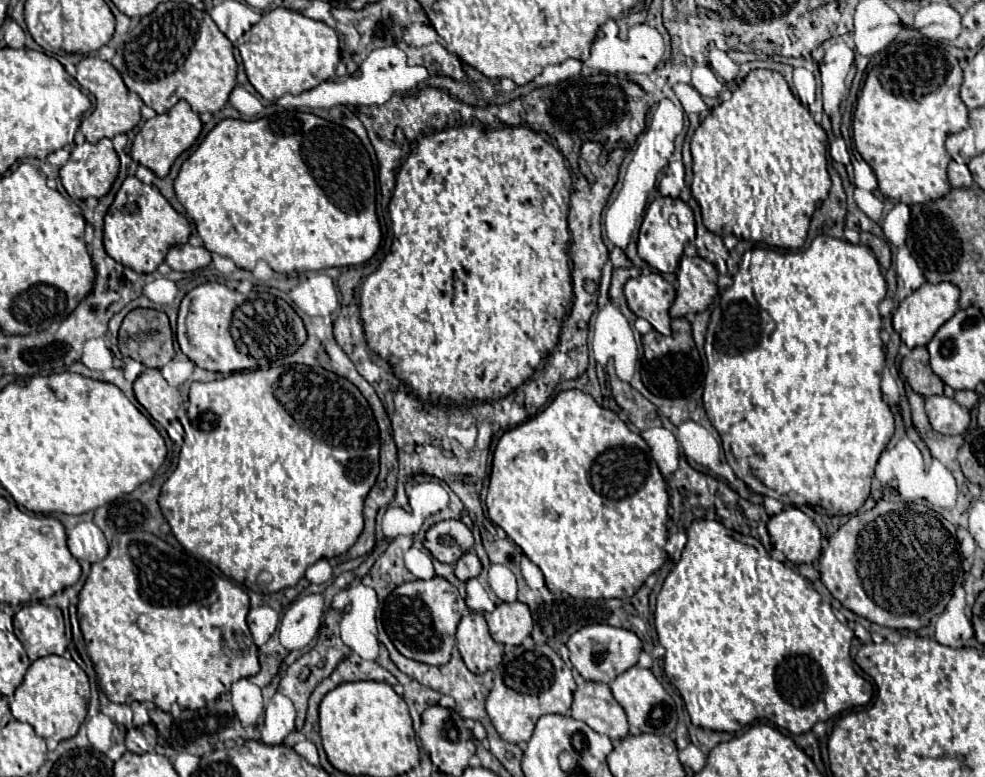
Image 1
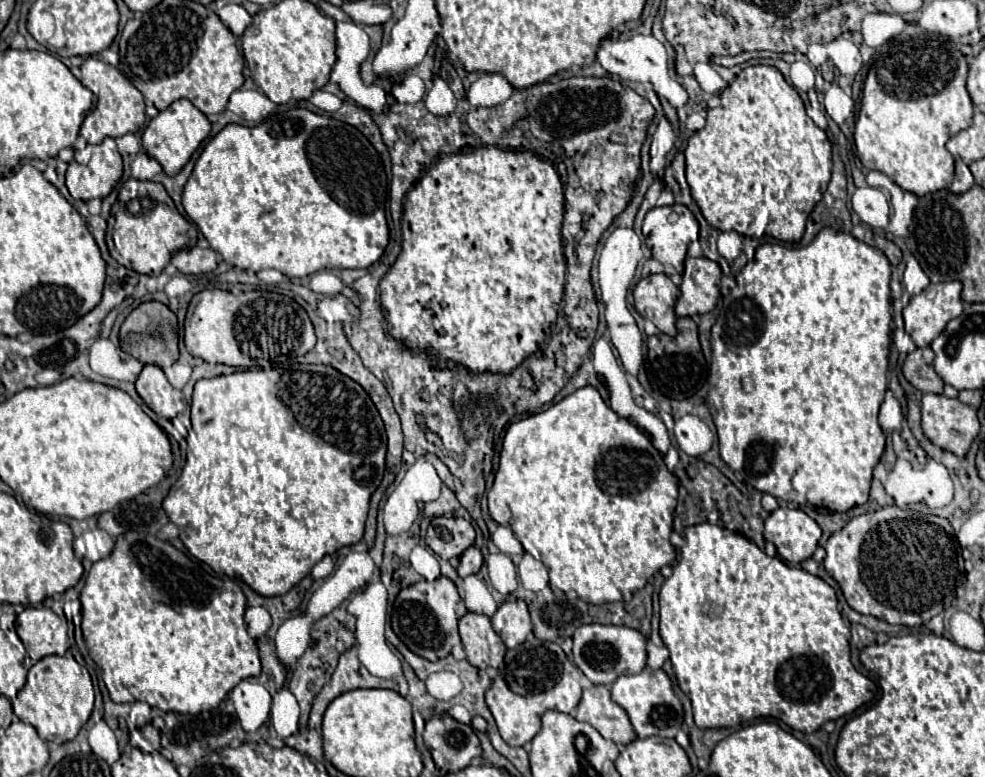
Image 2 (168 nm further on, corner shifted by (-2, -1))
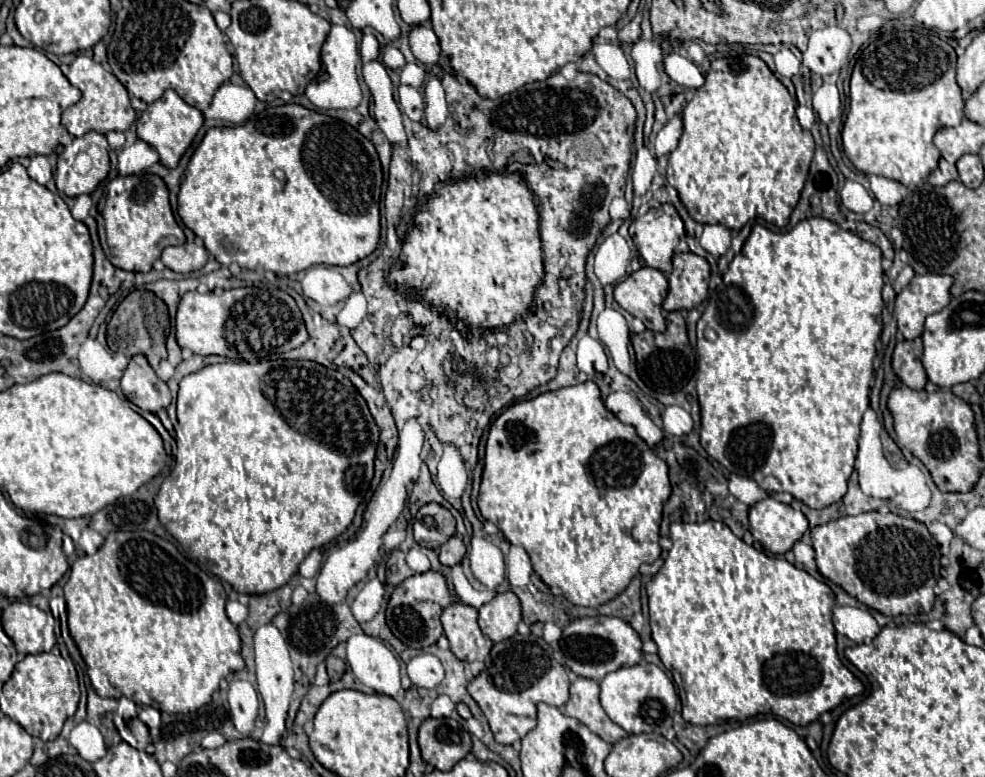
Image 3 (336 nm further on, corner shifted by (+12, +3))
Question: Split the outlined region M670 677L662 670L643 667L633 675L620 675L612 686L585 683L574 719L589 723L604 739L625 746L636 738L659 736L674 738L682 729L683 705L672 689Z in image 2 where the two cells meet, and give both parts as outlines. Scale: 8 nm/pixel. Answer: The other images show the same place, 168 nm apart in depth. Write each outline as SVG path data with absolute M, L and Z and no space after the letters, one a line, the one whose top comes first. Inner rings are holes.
M646 666L639 673L620 675L610 686L611 699L627 712L636 738L645 739L652 736L674 738L682 729L683 705L675 695L671 682L670 677L662 669L653 671Z
M585 683L573 716L595 727L604 739L614 741L619 747L636 739L627 712L611 699L608 685Z

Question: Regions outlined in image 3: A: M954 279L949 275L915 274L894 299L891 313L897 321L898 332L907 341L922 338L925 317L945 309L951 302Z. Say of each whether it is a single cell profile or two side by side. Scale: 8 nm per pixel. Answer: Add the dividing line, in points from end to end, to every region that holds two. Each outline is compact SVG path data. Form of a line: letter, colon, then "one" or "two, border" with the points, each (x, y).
A: one

